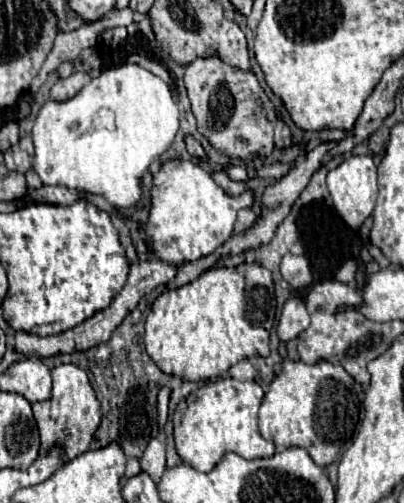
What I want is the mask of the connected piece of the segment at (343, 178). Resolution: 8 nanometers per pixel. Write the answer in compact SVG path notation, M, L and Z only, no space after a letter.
M349 155L349 157L345 157L345 161L339 167L329 171L327 187L329 187L329 193L333 197L333 207L343 217L343 221L351 229L359 229L363 225L363 221L375 209L375 201L377 201L377 193L379 193L377 167L369 155Z

